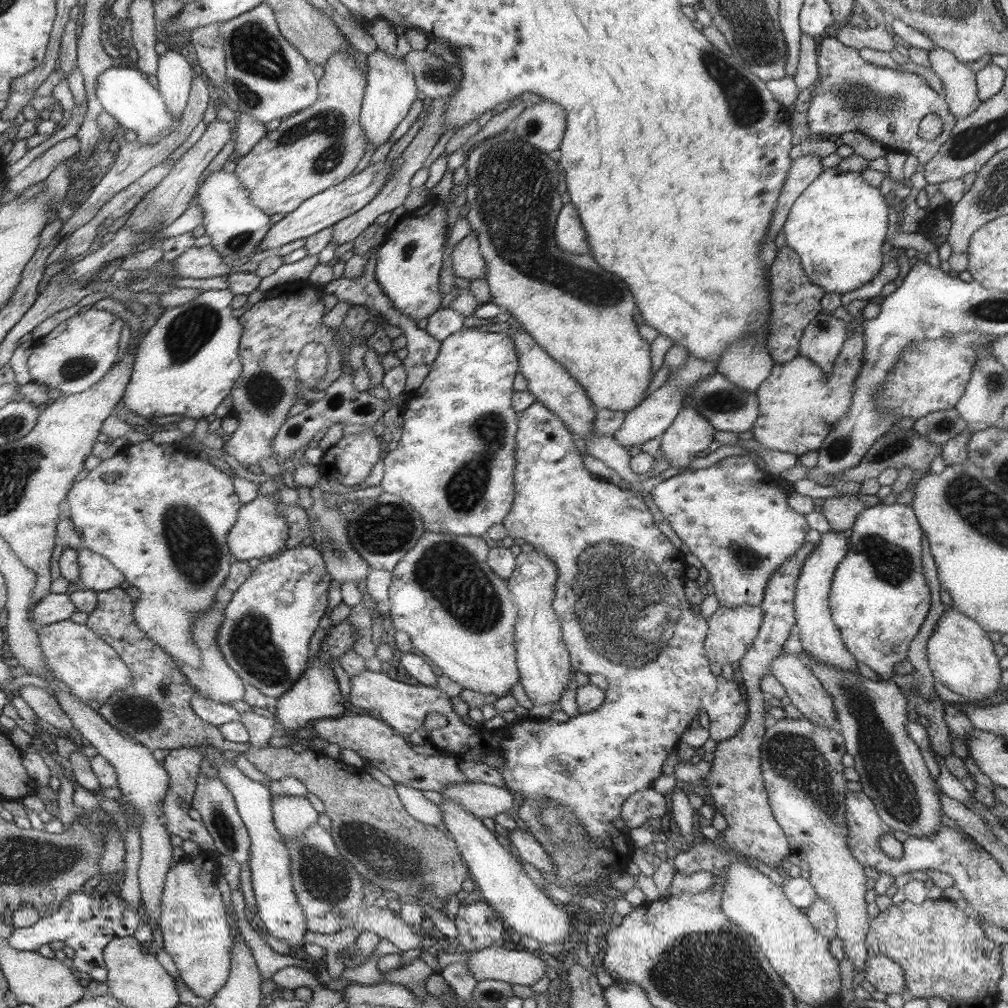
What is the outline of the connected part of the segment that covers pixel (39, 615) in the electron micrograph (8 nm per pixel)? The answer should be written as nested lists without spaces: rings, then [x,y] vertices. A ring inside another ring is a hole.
[[[52,593],[43,598],[36,608],[34,608],[34,623],[40,628],[71,620],[72,616],[78,612],[77,603],[71,594]]]

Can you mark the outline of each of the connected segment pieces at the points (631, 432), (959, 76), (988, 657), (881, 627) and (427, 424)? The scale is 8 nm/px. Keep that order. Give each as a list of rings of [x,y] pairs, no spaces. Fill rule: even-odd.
[[[690,353],[687,361],[675,374],[670,374],[667,381],[660,388],[656,389],[650,396],[646,396],[635,409],[627,412],[626,420],[611,436],[627,449],[630,446],[641,445],[647,440],[654,440],[654,438],[661,437],[672,426],[678,413],[686,406],[682,391],[684,389],[687,390],[688,387],[691,387],[702,377],[715,372],[717,365],[716,362],[700,360]]]
[[[936,48],[928,53],[932,71],[940,78],[950,110],[964,120],[983,103],[977,92],[977,77],[968,64],[959,62],[950,52]]]
[[[953,607],[945,610],[927,646],[928,664],[935,682],[941,682],[952,692],[967,698],[968,702],[983,705],[994,702],[1000,688],[1000,674],[1003,673],[994,644],[984,628],[969,615]]]
[[[892,499],[880,502],[876,507],[864,509],[858,516],[849,538],[849,554],[833,578],[829,605],[841,638],[854,658],[884,677],[893,676],[896,664],[910,658],[910,645],[932,609],[932,588],[924,572],[924,543],[920,520],[911,506],[896,504]]]
[[[463,327],[462,330],[448,336],[446,340],[441,342],[439,355],[436,357],[432,370],[424,379],[422,386],[416,390],[412,390],[408,395],[408,401],[402,409],[404,423],[402,426],[402,436],[398,441],[397,449],[391,450],[388,456],[383,460],[385,464],[384,476],[379,483],[379,486],[388,494],[400,496],[406,504],[416,509],[420,514],[424,528],[427,532],[436,534],[456,534],[457,536],[482,537],[489,533],[489,530],[494,526],[502,523],[509,517],[510,509],[514,499],[514,452],[516,452],[516,439],[519,427],[519,418],[516,414],[516,409],[512,407],[512,384],[520,372],[520,358],[517,354],[517,349],[511,338],[503,333],[496,332],[480,332],[476,329]]]

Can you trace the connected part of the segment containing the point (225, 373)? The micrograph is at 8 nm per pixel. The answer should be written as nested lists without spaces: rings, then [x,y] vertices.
[[[230,289],[202,291],[192,302],[164,308],[137,346],[133,376],[123,398],[127,408],[150,421],[156,416],[170,414],[200,419],[216,412],[218,404],[222,404],[222,400],[233,392],[244,369],[242,358],[238,358],[238,344],[241,344],[245,326],[238,324],[238,318],[232,316],[232,308],[228,306],[232,296],[234,294]]]

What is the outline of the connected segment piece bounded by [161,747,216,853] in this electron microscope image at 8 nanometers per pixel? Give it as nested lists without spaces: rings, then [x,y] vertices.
[[[182,747],[171,749],[167,752],[162,761],[166,773],[168,773],[168,790],[162,802],[161,811],[164,817],[166,830],[172,836],[178,836],[182,840],[192,840],[200,846],[202,852],[211,852],[216,848],[214,846],[210,833],[206,830],[202,821],[192,819],[188,815],[188,810],[192,808],[192,797],[196,790],[198,776],[201,774],[200,762],[204,757],[201,749]]]

